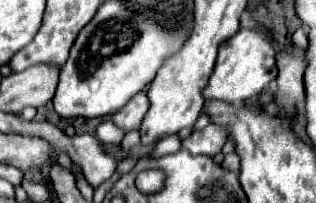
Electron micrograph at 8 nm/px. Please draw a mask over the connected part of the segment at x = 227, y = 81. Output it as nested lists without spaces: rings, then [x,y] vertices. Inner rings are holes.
[[[240,29],[232,39],[228,39],[220,47],[214,73],[208,85],[202,89],[202,95],[206,101],[218,99],[218,101],[228,101],[232,105],[240,105],[248,99],[258,97],[272,83],[272,79],[276,77],[274,67],[276,67],[276,53],[272,41],[260,31]]]

